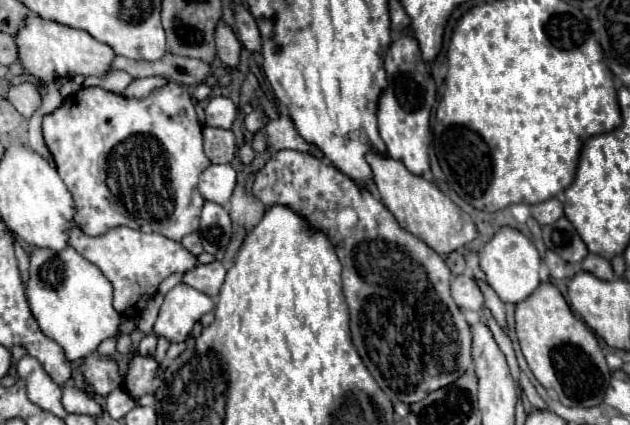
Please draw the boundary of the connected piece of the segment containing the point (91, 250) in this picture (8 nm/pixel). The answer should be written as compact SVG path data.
M78 226L70 228L68 244L90 260L114 286L114 310L124 318L138 318L146 302L156 294L160 282L174 272L188 272L196 266L196 258L180 244L162 234L144 234L128 226L116 226L100 236L86 236Z

